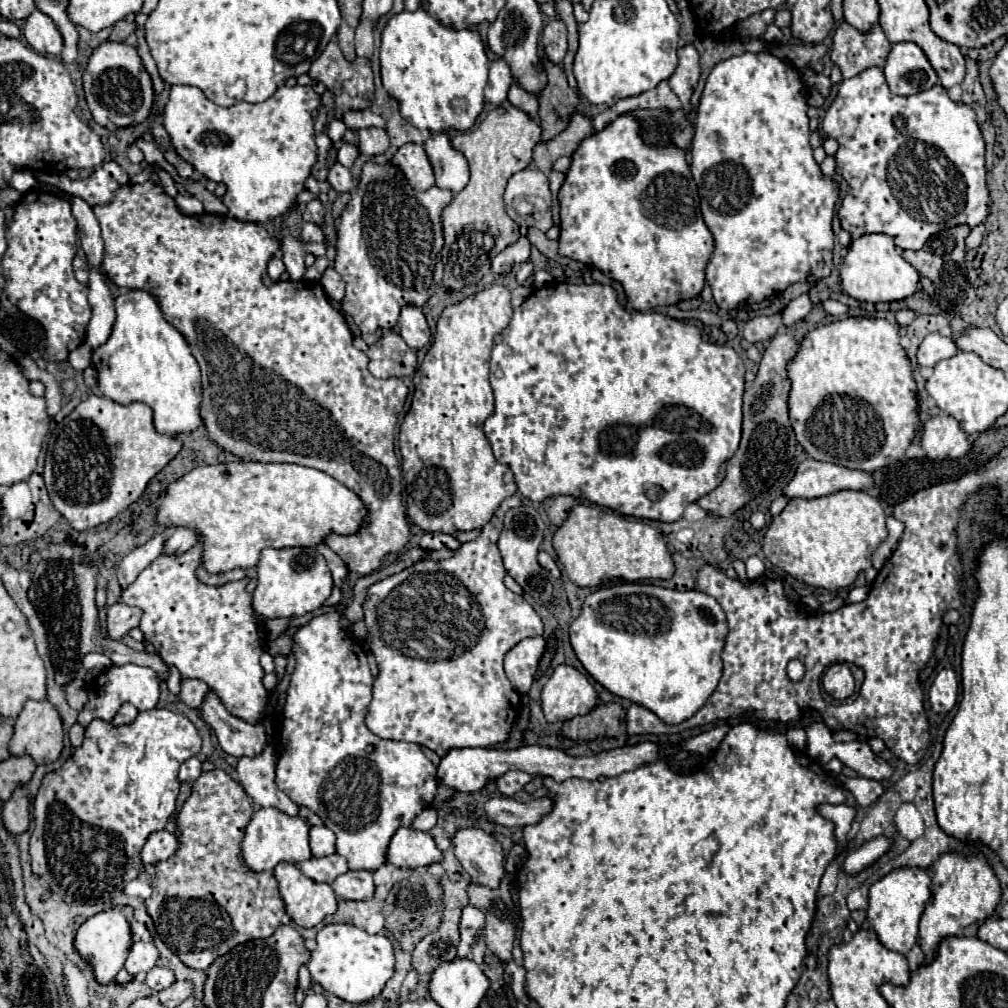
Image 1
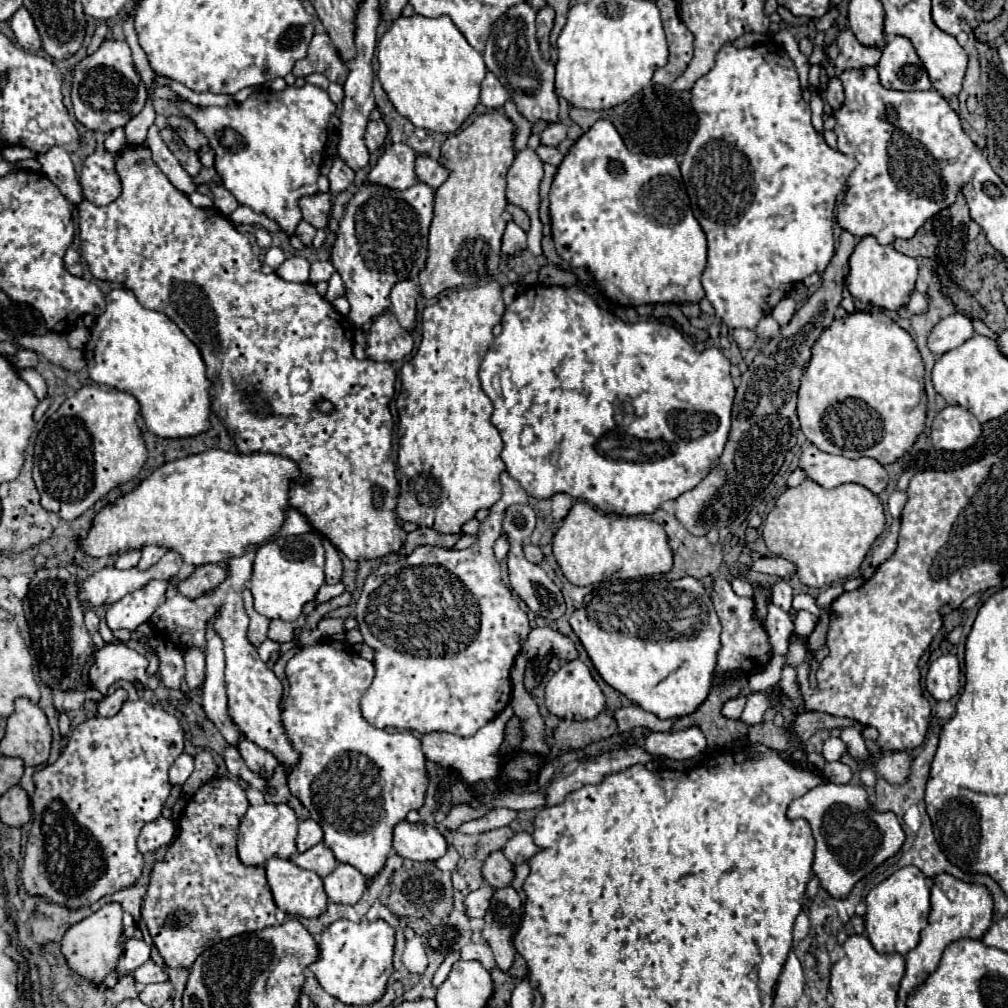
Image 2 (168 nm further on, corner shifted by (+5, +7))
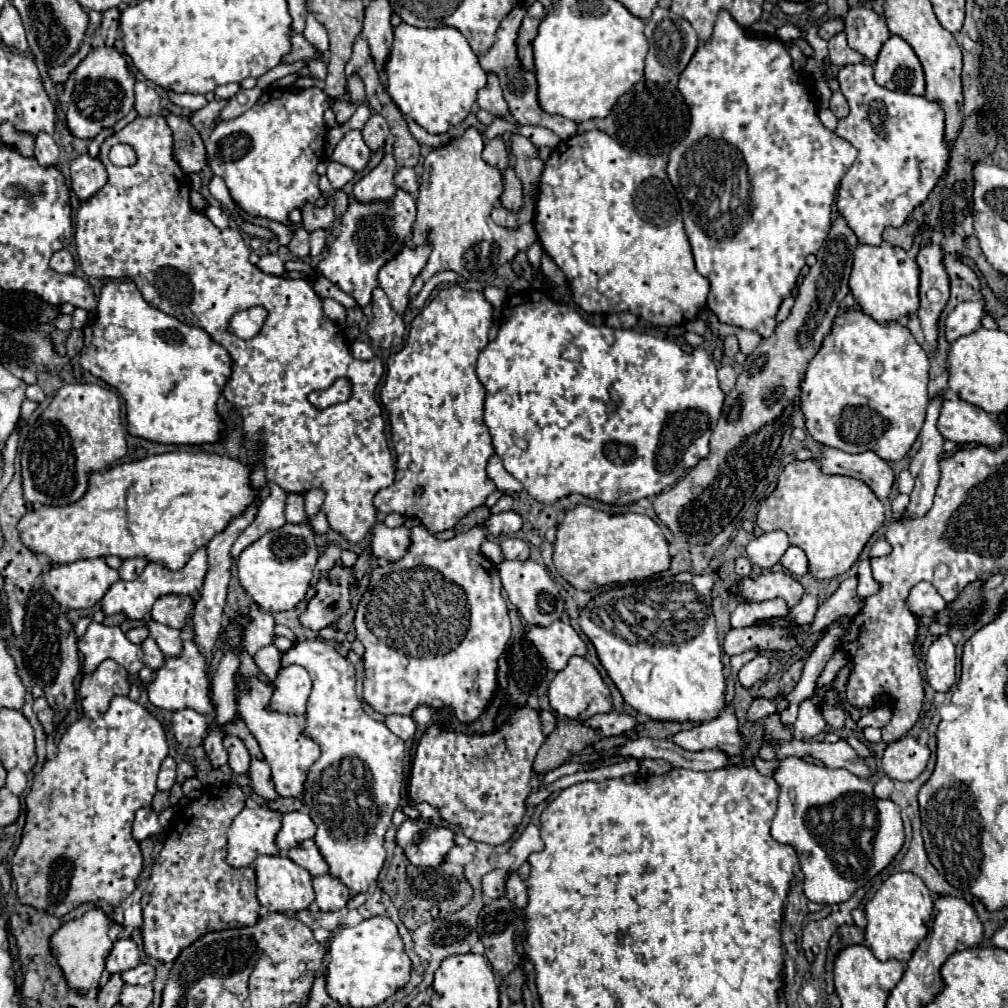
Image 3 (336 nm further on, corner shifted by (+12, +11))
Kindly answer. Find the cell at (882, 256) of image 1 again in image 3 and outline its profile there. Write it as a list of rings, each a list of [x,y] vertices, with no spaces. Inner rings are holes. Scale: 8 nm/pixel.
[[[884,242],[882,246],[868,244],[858,246],[850,274],[850,290],[856,302],[862,306],[862,312],[872,316],[876,322],[884,324],[916,312],[920,306],[918,284],[920,284],[918,264],[902,248],[896,248],[888,242]]]

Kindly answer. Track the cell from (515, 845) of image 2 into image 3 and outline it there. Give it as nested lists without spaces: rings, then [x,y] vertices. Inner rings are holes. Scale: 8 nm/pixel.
[[[530,824],[526,826],[526,830],[512,842],[512,848],[510,848],[510,854],[516,858],[514,864],[512,864],[512,870],[516,872],[532,852],[540,852],[544,848],[542,844],[542,838],[540,838],[540,828]]]

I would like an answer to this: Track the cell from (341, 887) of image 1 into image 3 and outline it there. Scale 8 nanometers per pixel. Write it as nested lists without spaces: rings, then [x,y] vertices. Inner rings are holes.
[[[330,874],[314,878],[314,894],[316,894],[314,902],[322,912],[340,910],[350,900],[350,890]]]

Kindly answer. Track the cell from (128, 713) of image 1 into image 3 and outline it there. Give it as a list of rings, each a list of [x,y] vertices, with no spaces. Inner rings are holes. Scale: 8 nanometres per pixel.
[[[104,660],[94,672],[84,674],[78,688],[80,704],[88,718],[98,718],[104,710],[108,710],[108,702],[114,696],[126,696],[128,692],[128,670],[114,660]]]

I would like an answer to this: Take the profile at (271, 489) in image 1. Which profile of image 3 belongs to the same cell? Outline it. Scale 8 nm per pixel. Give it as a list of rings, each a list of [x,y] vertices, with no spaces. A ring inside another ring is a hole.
[[[168,452],[118,464],[104,472],[90,472],[88,490],[80,500],[66,506],[40,506],[26,512],[18,522],[20,540],[34,554],[48,556],[50,564],[118,556],[122,560],[148,558],[148,562],[162,564],[168,570],[180,570],[188,558],[200,546],[206,546],[214,534],[222,532],[232,518],[240,516],[256,498],[268,496],[268,490],[254,490],[248,478],[250,468],[244,462],[208,452]]]

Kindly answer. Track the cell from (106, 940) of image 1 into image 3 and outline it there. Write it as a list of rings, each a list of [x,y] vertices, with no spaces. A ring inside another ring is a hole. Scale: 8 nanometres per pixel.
[[[92,908],[84,916],[66,922],[50,938],[50,952],[56,958],[56,964],[60,966],[68,982],[68,988],[78,992],[84,992],[88,988],[98,988],[100,974],[112,950],[112,940],[108,938],[108,926],[110,926],[110,920],[106,918],[106,914],[100,908]]]

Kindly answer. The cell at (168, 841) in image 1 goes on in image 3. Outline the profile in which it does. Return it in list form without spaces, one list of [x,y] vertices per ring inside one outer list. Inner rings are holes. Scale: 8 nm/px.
[[[140,808],[136,812],[134,818],[134,826],[132,826],[132,836],[136,838],[136,842],[142,842],[144,838],[162,832],[164,828],[168,828],[172,818],[172,810],[156,814],[152,808]]]

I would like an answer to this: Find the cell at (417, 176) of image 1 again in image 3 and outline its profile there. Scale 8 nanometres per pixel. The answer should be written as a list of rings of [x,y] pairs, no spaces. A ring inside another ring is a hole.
[[[386,154],[368,176],[354,184],[354,198],[358,202],[392,202],[396,192],[396,186],[392,182],[394,172],[396,162],[390,154]]]

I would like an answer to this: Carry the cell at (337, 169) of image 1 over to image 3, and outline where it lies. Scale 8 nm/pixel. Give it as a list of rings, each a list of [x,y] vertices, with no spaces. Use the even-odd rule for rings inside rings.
[[[328,162],[328,172],[326,172],[326,176],[328,176],[332,188],[334,188],[334,190],[340,190],[346,182],[350,182],[350,180],[354,178],[354,172],[352,172],[348,166],[340,164],[340,162]]]

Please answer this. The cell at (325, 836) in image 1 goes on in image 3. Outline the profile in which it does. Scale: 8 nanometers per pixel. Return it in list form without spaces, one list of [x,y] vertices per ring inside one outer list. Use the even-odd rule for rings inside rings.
[[[288,812],[282,816],[282,828],[276,834],[276,846],[280,850],[296,848],[300,842],[314,838],[316,824],[306,812]]]

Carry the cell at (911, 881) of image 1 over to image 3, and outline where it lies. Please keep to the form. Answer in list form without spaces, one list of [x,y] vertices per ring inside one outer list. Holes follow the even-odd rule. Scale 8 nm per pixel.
[[[896,872],[892,874],[882,888],[876,892],[876,896],[866,904],[866,946],[874,952],[874,956],[882,962],[886,960],[900,960],[908,962],[918,948],[918,944],[928,934],[928,924],[932,922],[934,914],[934,902],[930,896],[930,890],[924,886],[916,874],[908,872]]]

